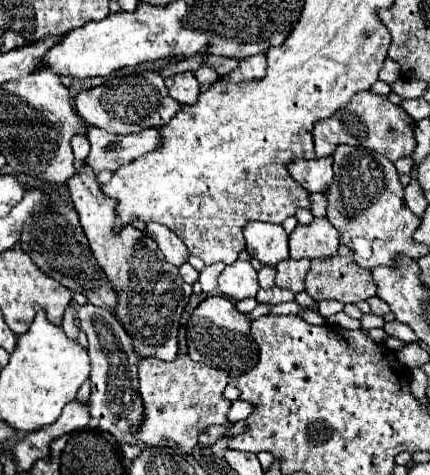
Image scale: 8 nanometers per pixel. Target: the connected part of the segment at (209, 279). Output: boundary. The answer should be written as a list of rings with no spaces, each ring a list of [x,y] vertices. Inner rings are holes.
[[[211,264],[211,266],[205,266],[201,270],[199,282],[201,282],[201,288],[203,288],[205,294],[209,294],[209,292],[213,292],[217,288],[217,278],[223,272],[223,268],[225,268],[225,264]]]

